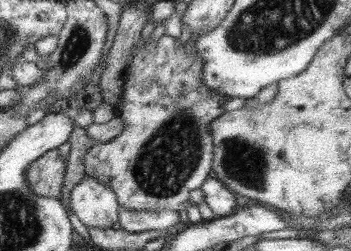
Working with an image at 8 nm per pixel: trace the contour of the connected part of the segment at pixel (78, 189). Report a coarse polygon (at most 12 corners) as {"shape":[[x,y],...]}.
{"shape":[[87,175],[70,207],[84,226],[112,228],[121,211],[113,189]]}

